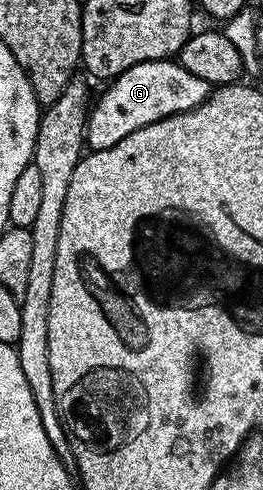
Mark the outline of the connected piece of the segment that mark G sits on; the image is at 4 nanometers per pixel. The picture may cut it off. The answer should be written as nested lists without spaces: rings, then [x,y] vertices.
[[[176,60],[139,63],[108,82],[105,94],[92,102],[85,123],[85,144],[90,150],[115,147],[119,139],[127,139],[131,131],[147,127],[164,117],[170,117],[191,107],[199,107],[209,98],[211,86],[183,68]]]

